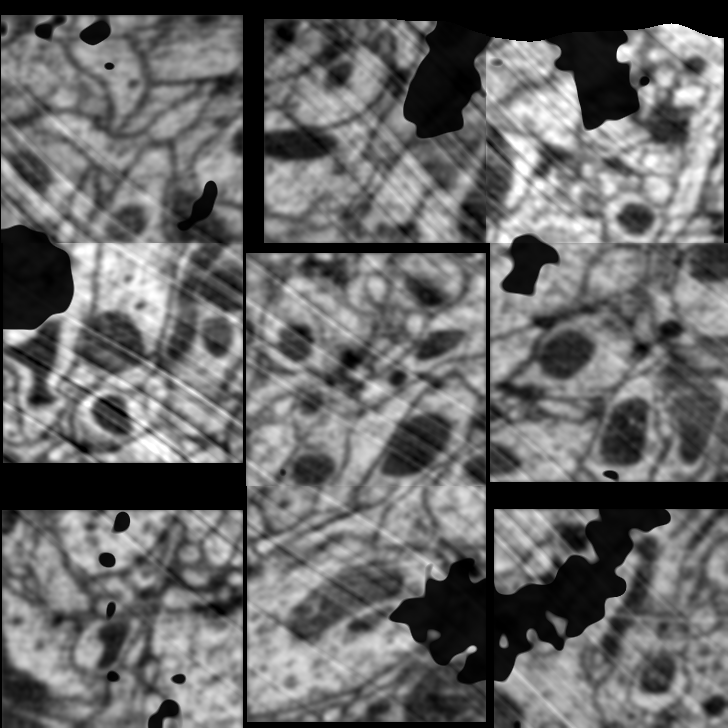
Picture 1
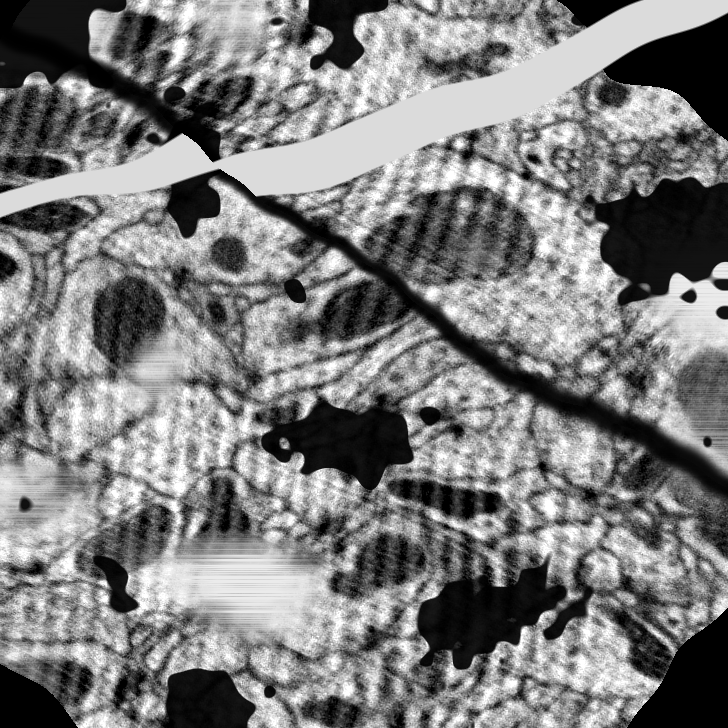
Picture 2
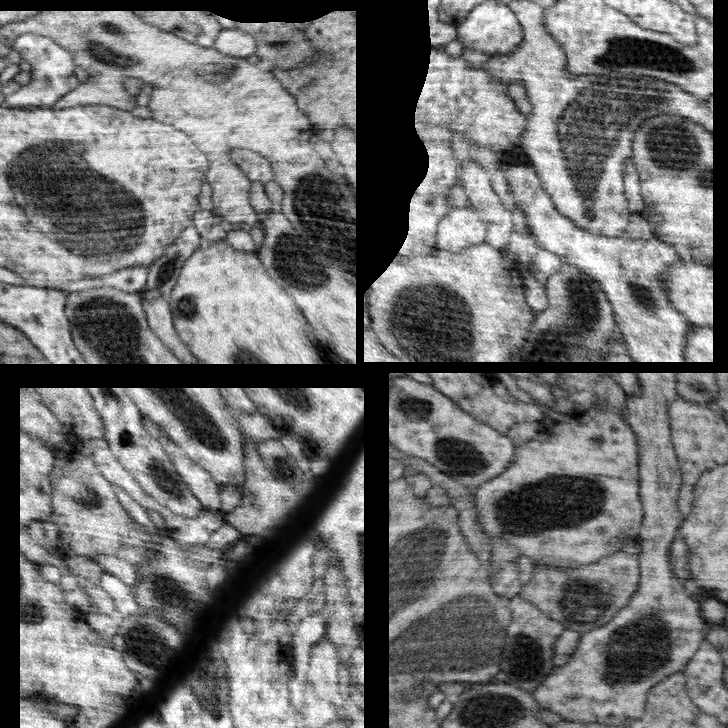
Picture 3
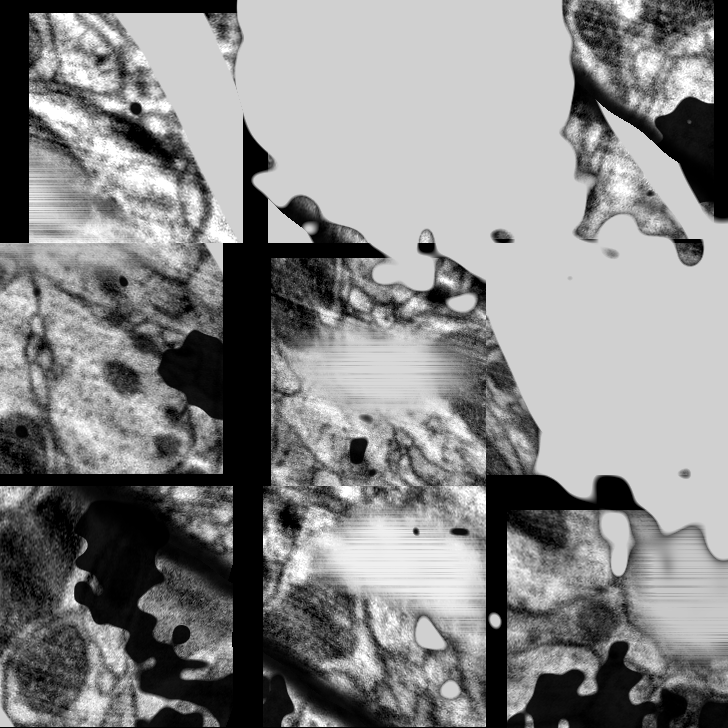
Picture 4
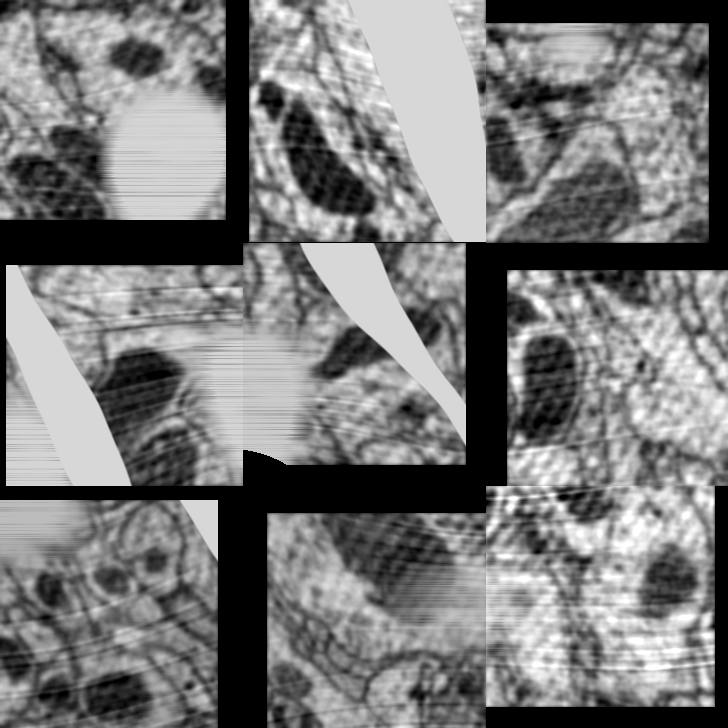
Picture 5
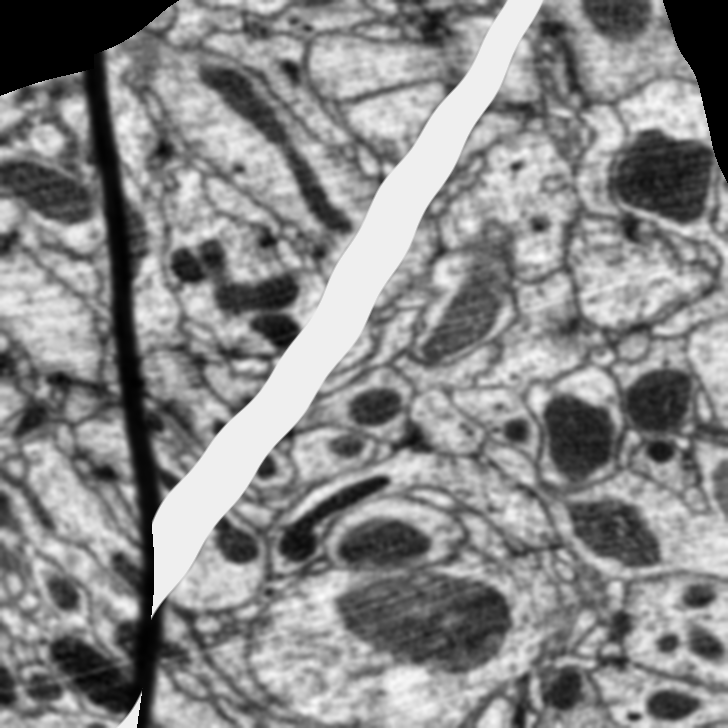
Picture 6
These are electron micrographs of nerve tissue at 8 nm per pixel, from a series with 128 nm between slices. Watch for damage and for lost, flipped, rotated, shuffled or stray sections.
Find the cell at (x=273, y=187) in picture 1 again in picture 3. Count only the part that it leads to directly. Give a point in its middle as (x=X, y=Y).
(x=628, y=271)

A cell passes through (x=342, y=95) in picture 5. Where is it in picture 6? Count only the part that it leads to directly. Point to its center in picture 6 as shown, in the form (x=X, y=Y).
(x=225, y=195)

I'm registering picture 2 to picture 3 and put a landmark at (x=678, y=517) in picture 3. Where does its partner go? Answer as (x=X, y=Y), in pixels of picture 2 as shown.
(x=626, y=311)

